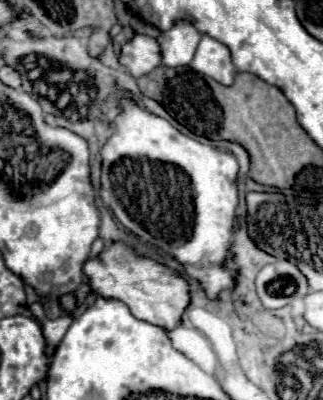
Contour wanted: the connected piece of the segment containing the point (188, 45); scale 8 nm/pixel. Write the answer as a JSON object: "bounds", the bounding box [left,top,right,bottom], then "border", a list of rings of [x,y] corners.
{"bounds":[157,18,201,66],"border":[[[185,18],[177,20],[169,30],[161,30],[157,36],[157,44],[161,48],[163,66],[187,66],[195,56],[199,40],[201,32]]]}

